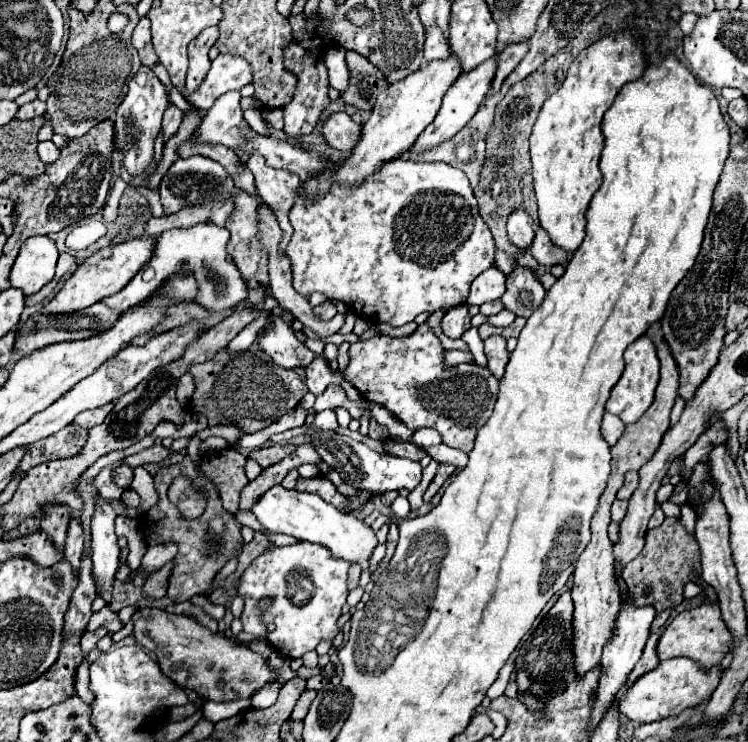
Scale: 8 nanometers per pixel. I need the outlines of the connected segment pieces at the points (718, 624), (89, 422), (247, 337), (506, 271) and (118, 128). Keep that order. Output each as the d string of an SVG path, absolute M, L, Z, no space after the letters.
M704 600L700 606L684 610L676 618L672 618L672 622L668 624L658 642L658 656L660 660L686 656L704 670L710 670L722 664L722 658L730 652L730 646L732 646L732 634L728 632L728 626L722 620L720 606L716 604L716 600Z
M110 402L110 404L104 404L104 406L100 406L100 408L94 408L94 410L84 410L84 412L80 412L80 414L76 416L76 420L74 420L72 424L90 430L92 426L100 424L100 422L106 418L106 414L112 410L112 406L114 406L114 404Z
M260 316L256 322L248 324L248 326L246 326L246 328L244 328L244 330L228 344L228 352L240 352L240 350L246 350L246 348L256 340L256 332L258 332L260 328L264 328L268 320L270 320L268 316Z
M496 250L496 254L494 254L494 266L496 266L504 276L510 276L512 270L516 268L516 266L514 266L514 260L512 260L504 250Z
M142 66L136 76L130 80L128 84L128 94L126 98L122 100L122 104L118 106L116 114L114 114L114 132L116 132L116 152L122 152L124 154L124 168L126 172L132 176L132 178L138 178L146 172L146 168L150 166L152 158L154 158L154 140L160 132L160 122L162 122L162 116L164 116L164 108L168 108L168 94L166 94L166 88L162 86L162 82L154 76L154 72L148 68L148 66Z

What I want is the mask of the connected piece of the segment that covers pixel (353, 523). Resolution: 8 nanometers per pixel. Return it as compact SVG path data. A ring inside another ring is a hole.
M282 486L270 488L252 508L256 518L262 526L266 526L270 532L280 532L294 536L298 540L314 542L332 552L332 556L338 556L340 560L346 560L348 564L358 564L362 568L368 566L368 560L378 544L372 528L364 524L364 520L356 518L352 512L336 510L332 504L324 502L320 496L310 492L298 492L298 490L286 490Z

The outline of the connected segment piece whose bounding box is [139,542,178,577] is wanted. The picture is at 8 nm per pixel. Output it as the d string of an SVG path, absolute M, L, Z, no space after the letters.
M169 542L163 545L149 546L145 555L142 558L140 570L147 577L148 574L159 570L167 562L173 560L178 552L178 547L175 543Z

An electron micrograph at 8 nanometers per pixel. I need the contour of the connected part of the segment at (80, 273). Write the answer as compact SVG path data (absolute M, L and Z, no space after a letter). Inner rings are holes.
M136 238L94 252L76 268L76 272L66 280L62 290L42 308L42 314L72 314L104 300L106 296L120 292L124 284L128 284L128 280L132 280L132 276L148 262L148 256L152 256L152 248L154 240Z

